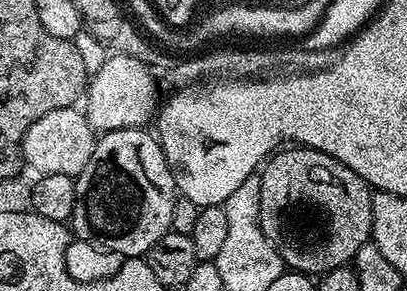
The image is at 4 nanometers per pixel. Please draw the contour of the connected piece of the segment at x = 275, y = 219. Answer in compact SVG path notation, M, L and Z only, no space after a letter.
M283 147L262 166L259 177L261 183L260 229L264 232L265 238L269 243L280 253L284 266L288 270L308 275L322 275L330 271L330 269L342 269L348 263L354 262L357 251L361 251L361 247L371 241L371 228L373 227L373 203L371 202L371 194L373 190L365 179L361 179L357 175L357 171L345 167L345 163L341 163L337 159L333 159L316 149Z

